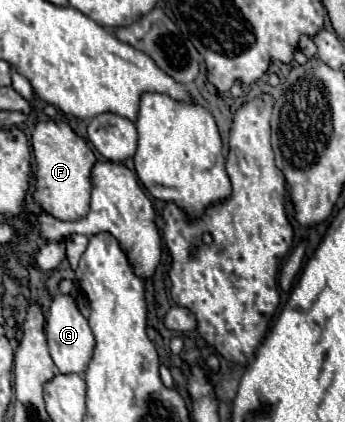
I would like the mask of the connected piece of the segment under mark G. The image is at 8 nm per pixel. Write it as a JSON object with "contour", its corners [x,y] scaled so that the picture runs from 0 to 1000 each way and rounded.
{"contour":[[[162,694],[151,704],[151,723],[139,732],[139,770],[133,770],[133,799],[145,841],[168,870],[174,884],[232,884],[249,879],[249,855],[261,855],[261,836],[272,827],[272,794],[261,789],[255,761],[238,751],[232,732],[220,727],[220,713],[209,699]]]}

